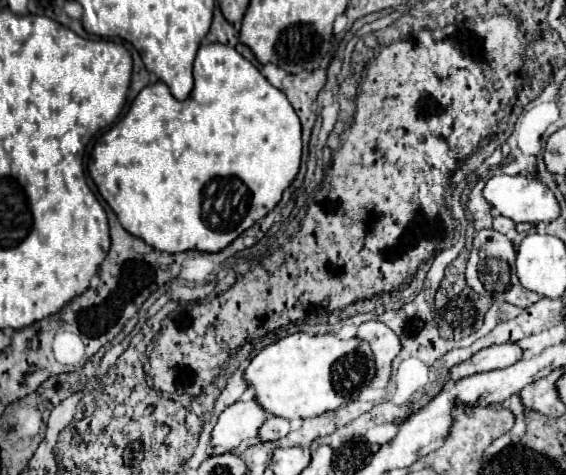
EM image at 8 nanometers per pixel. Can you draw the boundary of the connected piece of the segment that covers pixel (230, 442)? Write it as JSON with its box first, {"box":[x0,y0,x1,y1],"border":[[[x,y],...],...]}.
{"box":[212,400,266,450],"border":[[[256,400],[236,402],[220,414],[212,430],[212,446],[222,446],[224,450],[238,448],[242,442],[258,438],[264,422],[266,410]]]}

